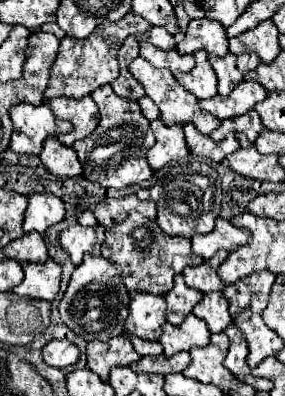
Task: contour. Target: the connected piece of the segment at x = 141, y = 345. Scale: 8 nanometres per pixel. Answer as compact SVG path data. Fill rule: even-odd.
M124 331L122 335L124 335L126 339L132 341L134 349L136 349L140 355L152 355L152 357L162 355L162 345L160 345L160 341L146 341L146 339L138 339L138 337L134 337L134 335L128 335L128 331Z

